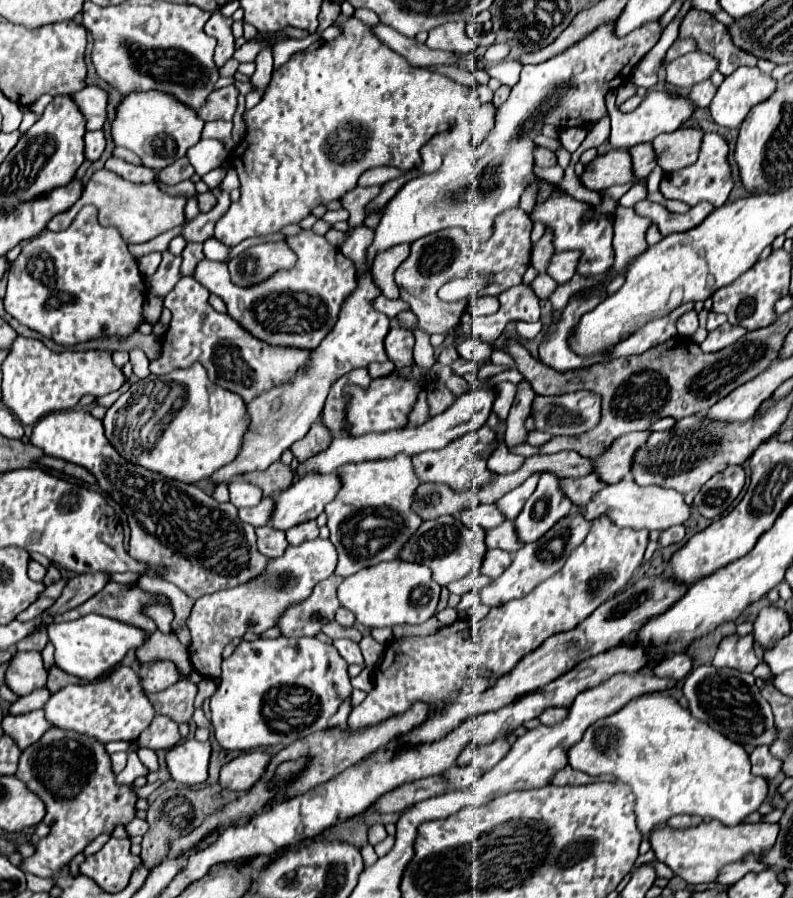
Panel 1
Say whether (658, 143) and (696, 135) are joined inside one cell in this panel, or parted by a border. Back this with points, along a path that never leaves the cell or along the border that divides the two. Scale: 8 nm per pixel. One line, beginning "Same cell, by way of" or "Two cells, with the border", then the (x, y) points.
Same cell, by way of (678, 141)

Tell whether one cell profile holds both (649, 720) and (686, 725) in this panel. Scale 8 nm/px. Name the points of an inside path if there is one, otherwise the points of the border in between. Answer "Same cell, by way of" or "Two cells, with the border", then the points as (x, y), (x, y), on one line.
Same cell, by way of (667, 717)

